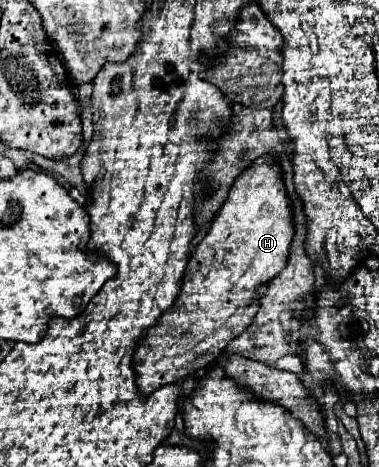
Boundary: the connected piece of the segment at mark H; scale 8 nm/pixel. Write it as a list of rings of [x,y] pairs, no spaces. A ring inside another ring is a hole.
[[[261,156],[255,160],[233,184],[229,198],[213,218],[213,224],[205,238],[197,244],[185,272],[185,284],[175,300],[175,304],[161,314],[157,324],[147,330],[141,338],[135,356],[133,356],[133,370],[137,376],[137,386],[141,394],[151,394],[157,388],[183,380],[185,376],[195,376],[211,362],[215,362],[221,352],[225,350],[227,342],[239,336],[257,314],[259,308],[259,294],[257,290],[273,276],[277,276],[291,252],[291,242],[295,238],[295,224],[293,224],[293,208],[289,208],[289,196],[283,182],[283,170],[273,156]]]

